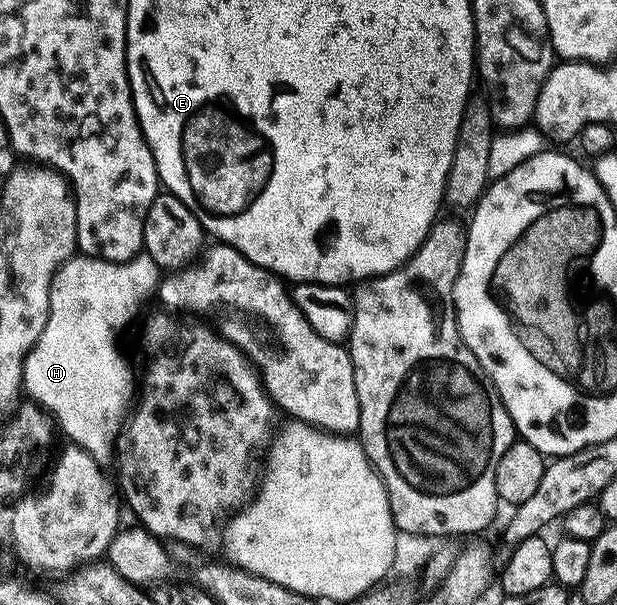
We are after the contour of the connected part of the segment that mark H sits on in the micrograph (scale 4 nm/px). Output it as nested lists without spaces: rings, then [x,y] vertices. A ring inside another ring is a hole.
[[[143,250],[124,262],[108,262],[95,256],[75,254],[58,267],[58,273],[50,284],[50,317],[44,326],[44,334],[40,334],[24,362],[24,392],[33,403],[50,413],[61,435],[63,432],[71,445],[81,447],[93,460],[106,462],[109,456],[111,459],[115,455],[120,429],[136,396],[136,376],[134,380],[129,362],[118,349],[118,331],[137,318],[142,300],[149,296],[151,299],[159,283],[158,264]]]

